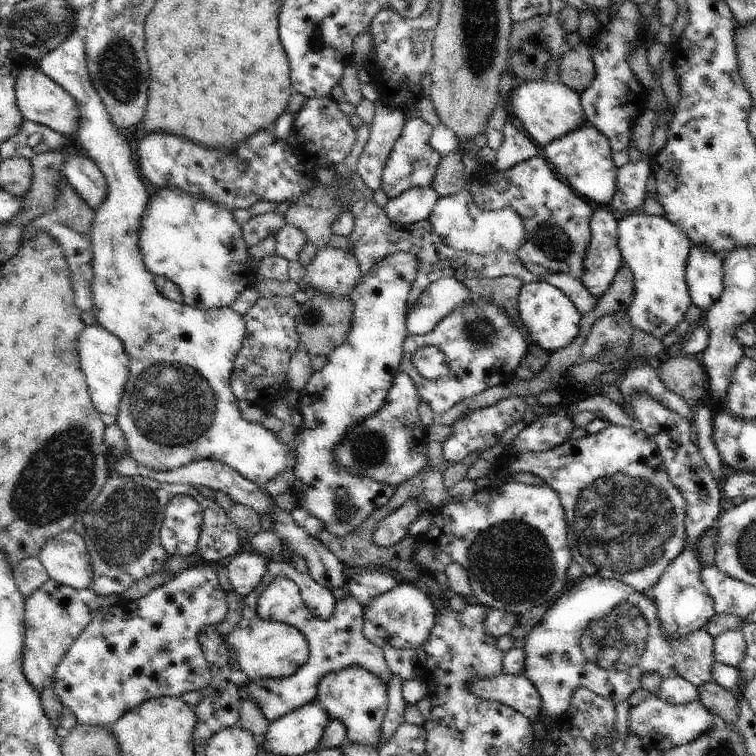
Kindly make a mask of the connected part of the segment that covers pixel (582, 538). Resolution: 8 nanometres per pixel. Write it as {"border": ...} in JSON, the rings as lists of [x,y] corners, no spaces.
{"border":[[[611,423],[598,434],[578,433],[550,451],[515,452],[509,446],[500,461],[507,466],[507,480],[520,472],[530,472],[558,492],[570,530],[567,539],[573,561],[582,566],[588,577],[620,580],[646,593],[686,546],[684,498],[670,483],[658,446],[639,427],[624,428]]]}

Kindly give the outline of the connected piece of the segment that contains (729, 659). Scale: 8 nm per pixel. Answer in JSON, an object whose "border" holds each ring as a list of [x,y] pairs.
{"border":[[[726,630],[714,638],[714,659],[726,666],[740,667],[747,644],[740,630]]]}

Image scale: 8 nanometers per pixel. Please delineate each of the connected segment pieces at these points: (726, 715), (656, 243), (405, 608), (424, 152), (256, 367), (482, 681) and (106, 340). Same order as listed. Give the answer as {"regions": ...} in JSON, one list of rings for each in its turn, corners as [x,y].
{"regions":[[[[715,681],[698,687],[699,702],[712,714],[718,714],[728,726],[734,726],[739,719],[739,698],[737,692],[726,690]]],[[[639,211],[618,215],[618,249],[623,264],[632,272],[635,290],[632,303],[628,306],[627,316],[632,327],[652,334],[661,341],[685,319],[692,304],[690,292],[685,282],[685,269],[690,256],[688,234],[659,216],[648,216]]],[[[401,582],[392,590],[376,596],[370,604],[362,606],[362,634],[366,640],[382,650],[390,647],[398,649],[422,648],[434,628],[435,612],[430,597],[416,584]]],[[[414,116],[405,122],[400,138],[396,140],[381,179],[381,189],[388,199],[396,198],[410,188],[432,186],[442,156],[430,146],[428,140],[434,127]]],[[[274,296],[270,298],[258,298],[250,310],[243,315],[246,338],[242,347],[236,354],[234,369],[230,378],[232,391],[237,400],[248,400],[254,405],[262,407],[272,404],[285,396],[287,392],[287,371],[290,358],[301,344],[300,334],[296,330],[296,317],[300,312],[301,304],[298,304],[291,296]]],[[[523,674],[476,678],[476,682],[470,684],[470,690],[472,694],[476,694],[476,698],[492,698],[494,702],[504,702],[530,722],[536,722],[540,718],[542,696]]],[[[93,324],[86,326],[78,338],[76,338],[76,348],[78,348],[78,362],[80,370],[84,374],[84,382],[88,386],[88,393],[94,408],[98,413],[118,416],[120,402],[124,396],[124,388],[128,381],[129,360],[124,352],[124,346],[114,334],[105,330],[102,326]]]]}

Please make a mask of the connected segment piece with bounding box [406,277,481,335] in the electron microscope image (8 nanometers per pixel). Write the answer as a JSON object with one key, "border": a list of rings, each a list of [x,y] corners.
{"border":[[[443,277],[432,282],[410,306],[406,316],[408,335],[426,335],[438,326],[444,316],[466,302],[480,302],[481,297],[473,294],[458,277]]]}

